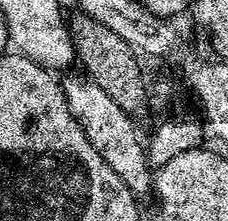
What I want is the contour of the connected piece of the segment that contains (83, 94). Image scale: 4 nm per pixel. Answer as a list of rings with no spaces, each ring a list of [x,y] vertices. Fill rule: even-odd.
[[[86,76],[80,78],[62,79],[65,100],[69,104],[69,112],[81,124],[85,136],[89,136],[89,144],[97,148],[99,155],[121,176],[121,180],[131,189],[136,196],[150,195],[153,190],[153,167],[147,162],[147,151],[144,139],[139,139],[135,131],[132,115],[126,114],[121,108],[117,108],[117,100],[105,92],[95,82]]]

